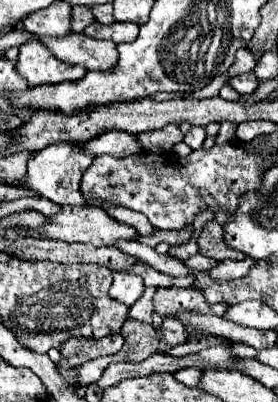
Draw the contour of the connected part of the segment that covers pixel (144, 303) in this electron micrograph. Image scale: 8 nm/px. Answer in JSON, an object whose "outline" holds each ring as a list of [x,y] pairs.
{"outline":[[[145,287],[143,297],[129,309],[129,317],[143,321],[143,323],[151,323],[151,313],[153,313],[153,295],[155,295],[155,287]]]}

